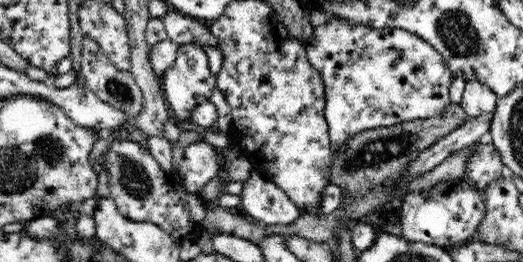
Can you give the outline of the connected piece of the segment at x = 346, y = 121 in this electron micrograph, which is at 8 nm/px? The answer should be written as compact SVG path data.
M332 22L314 30L314 36L304 44L310 64L322 74L326 104L324 116L330 126L330 148L338 152L358 132L374 128L392 128L414 120L426 120L440 116L442 110L452 102L450 86L454 82L452 70L446 66L444 56L420 36L402 28L370 28L350 26L348 22Z

